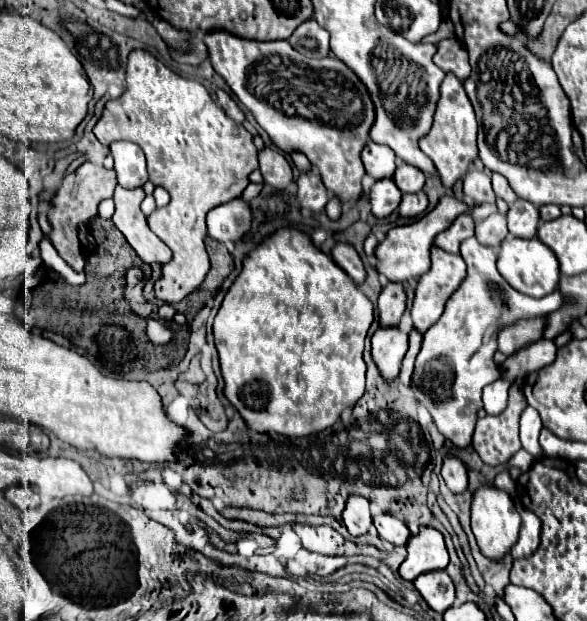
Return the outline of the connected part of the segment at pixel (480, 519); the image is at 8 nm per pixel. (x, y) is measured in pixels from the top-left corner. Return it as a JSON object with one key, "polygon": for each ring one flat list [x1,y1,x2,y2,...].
{"polygon":[[479,487,473,493,473,507,471,507,471,529,477,539,477,545,481,553,487,559,501,561,511,547,517,543,519,537,519,527,521,527,521,515,517,513,511,497,505,491,499,491,495,487]]}

